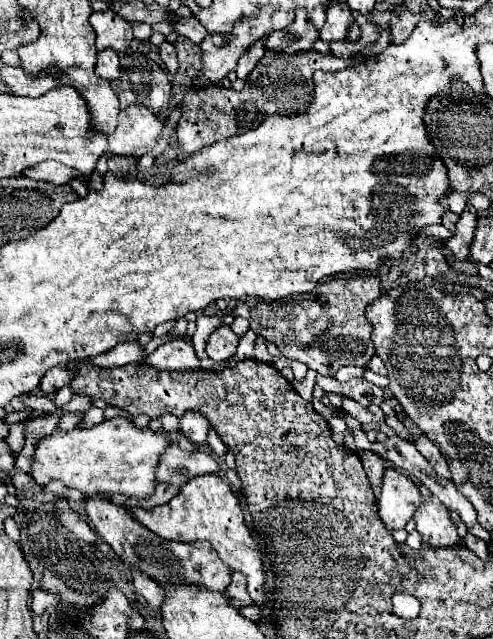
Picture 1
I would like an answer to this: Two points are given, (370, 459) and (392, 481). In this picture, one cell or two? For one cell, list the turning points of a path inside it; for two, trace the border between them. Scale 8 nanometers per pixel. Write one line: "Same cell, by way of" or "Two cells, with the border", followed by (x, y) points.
Two cells, with the border (376, 501), (378, 501), (378, 499), (380, 498), (380, 493), (382, 492), (383, 476), (385, 475), (388, 466)

